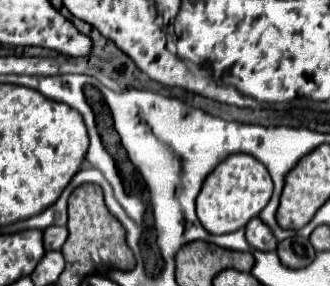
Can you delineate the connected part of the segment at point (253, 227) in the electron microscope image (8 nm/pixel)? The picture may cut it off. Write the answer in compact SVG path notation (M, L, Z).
M252 218L246 224L246 240L254 250L264 250L264 252L272 252L278 246L274 234L260 218Z

